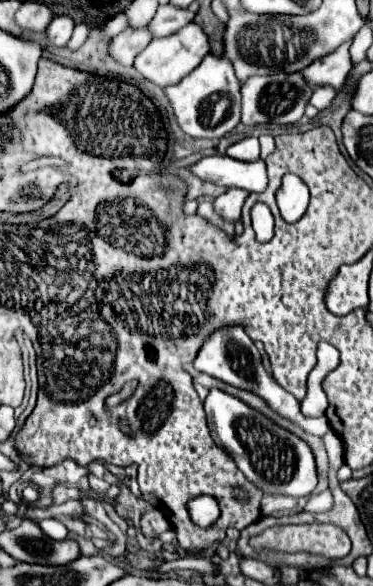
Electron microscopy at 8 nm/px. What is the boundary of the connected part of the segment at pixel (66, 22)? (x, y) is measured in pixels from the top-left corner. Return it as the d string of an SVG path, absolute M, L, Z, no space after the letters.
M55 16L51 20L51 26L47 26L47 38L53 46L65 46L67 40L71 38L71 32L73 32L75 24L69 16Z

